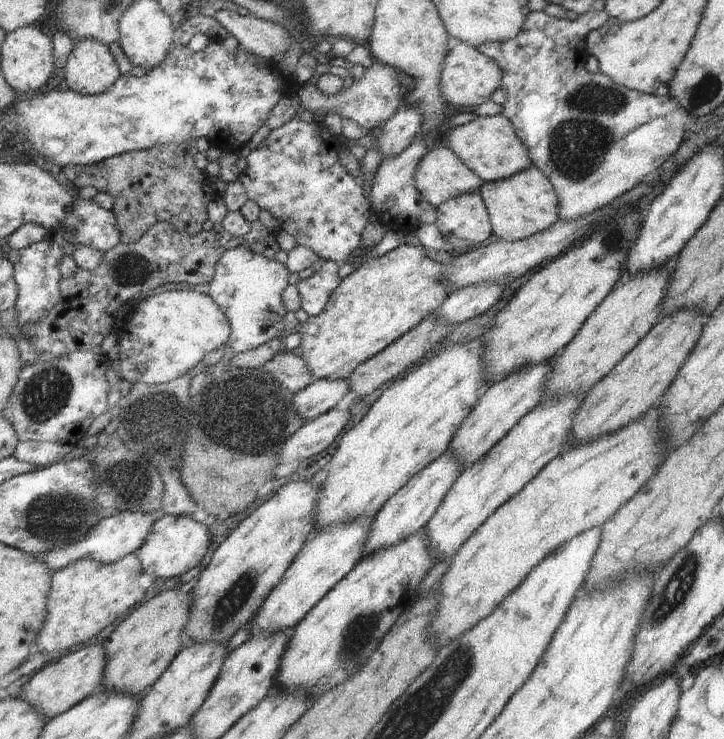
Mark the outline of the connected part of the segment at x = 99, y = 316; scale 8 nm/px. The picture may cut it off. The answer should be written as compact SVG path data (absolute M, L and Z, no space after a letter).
M166 221L155 224L146 236L133 243L122 243L116 248L111 248L104 252L105 258L101 262L101 266L94 272L80 269L79 272L73 274L71 278L63 278L60 282L61 300L57 306L49 312L49 316L37 324L31 324L27 328L33 330L31 344L35 347L39 359L48 360L53 357L69 354L77 351L99 351L104 340L108 338L111 332L111 327L115 325L115 316L118 309L133 300L140 300L146 292L151 292L164 284L173 282L188 284L191 288L199 286L199 284L211 284L216 275L217 264L222 260L222 257L233 248L247 248L255 254L265 256L268 260L275 260L275 254L279 252L279 244L277 244L276 231L269 230L267 226L255 222L252 230L243 237L235 237L226 232L222 228L222 224L214 224L213 229L208 232L201 231L199 235L188 236L182 232L175 231Z

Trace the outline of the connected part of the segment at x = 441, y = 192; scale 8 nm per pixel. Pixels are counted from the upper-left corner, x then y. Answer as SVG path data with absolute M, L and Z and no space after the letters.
M437 148L430 152L420 161L417 171L414 175L417 191L427 200L433 207L439 208L441 204L448 202L450 199L468 193L480 193L485 182L469 169L451 148Z

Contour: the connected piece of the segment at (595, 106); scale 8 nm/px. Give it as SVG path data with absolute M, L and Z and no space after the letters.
M531 11L524 28L509 41L492 41L481 44L481 53L495 60L500 66L502 86L507 97L501 113L512 122L516 136L528 149L533 165L539 167L552 180L560 197L560 218L573 220L587 216L603 206L613 204L621 194L641 184L643 178L655 172L681 144L685 125L692 117L669 98L669 94L645 94L625 88L601 72L587 70L590 56L586 38L593 29L599 29L612 21L608 12L582 14L574 21L558 19L544 11Z

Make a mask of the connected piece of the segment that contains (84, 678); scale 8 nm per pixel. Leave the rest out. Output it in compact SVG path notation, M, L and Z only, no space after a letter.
M91 644L64 657L53 659L45 664L37 674L25 685L25 691L19 696L40 710L48 719L55 718L86 698L97 694L101 689L101 682L105 678L105 645Z

